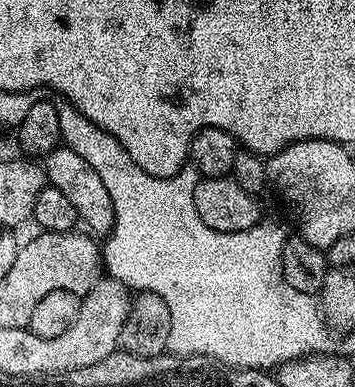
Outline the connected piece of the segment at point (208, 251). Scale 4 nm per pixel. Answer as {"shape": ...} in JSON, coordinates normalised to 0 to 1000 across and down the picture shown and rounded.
{"shape":[[[175,251],[158,253],[152,271],[161,282],[161,302],[172,310],[177,370],[194,385],[206,385],[206,395],[228,395],[228,406],[239,406],[239,416],[251,416],[251,426],[262,426],[262,437],[273,437],[273,457],[285,457],[285,470],[296,475],[296,488],[307,488],[307,514],[318,519],[324,579],[310,602],[296,610],[296,625],[285,638],[287,687],[310,718],[355,731],[361,744],[377,747],[383,755],[428,752],[431,757],[442,757],[465,778],[465,788],[476,788],[482,837],[476,840],[470,907],[479,915],[518,922],[530,917],[575,917],[583,928],[606,928],[614,938],[637,938],[645,948],[676,953],[783,953],[800,943],[817,943],[834,933],[851,933],[885,920],[890,912],[921,912],[935,904],[932,866],[938,868],[938,855],[935,848],[915,840],[910,798],[896,770],[870,757],[848,757],[848,747],[825,747],[825,736],[814,736],[814,726],[803,726],[803,705],[792,685],[803,599],[780,579],[732,571],[696,597],[614,597],[611,592],[589,592],[589,581],[577,581],[577,571],[566,571],[566,561],[544,530],[549,481],[561,475],[566,460],[561,444],[546,432],[535,426],[518,429],[513,442],[499,444],[499,450],[473,463],[462,463],[454,452],[408,447],[408,437],[397,437],[380,424],[375,406],[363,406],[363,395],[352,395],[352,385],[335,372],[330,354],[318,354],[307,344],[296,344],[273,323],[262,323],[262,313],[239,305],[186,256]]]}

